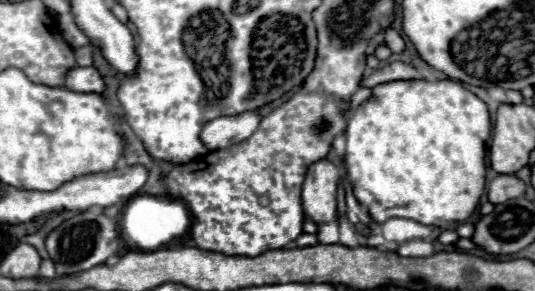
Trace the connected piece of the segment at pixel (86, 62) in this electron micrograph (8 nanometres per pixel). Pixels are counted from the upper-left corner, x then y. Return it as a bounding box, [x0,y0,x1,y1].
[74,46,94,66]

